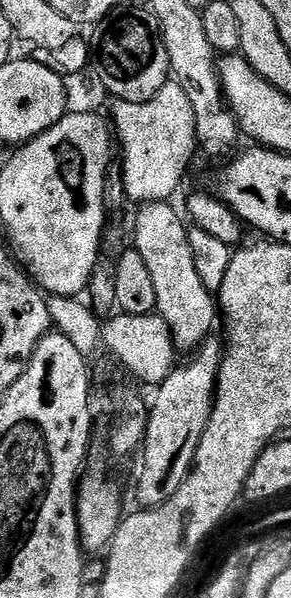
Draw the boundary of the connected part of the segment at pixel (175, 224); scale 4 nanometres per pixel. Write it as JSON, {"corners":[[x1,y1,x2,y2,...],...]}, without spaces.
{"corners":[[160,202,144,204,138,209,133,248,141,254,141,258,145,258,145,266,153,277,153,290,157,290,155,306,158,315,169,326,176,349,190,354,212,335,211,327,217,324,217,300,212,292,205,290,205,282,201,282,201,277,197,275,193,246,189,246,188,225,171,206,170,203]]}

